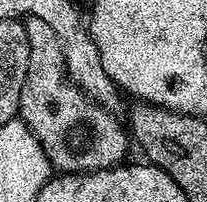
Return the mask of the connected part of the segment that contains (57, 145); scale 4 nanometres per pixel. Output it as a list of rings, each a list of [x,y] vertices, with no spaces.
[[[34,16],[24,17],[23,23],[29,43],[29,61],[19,98],[20,120],[32,130],[58,173],[98,172],[104,168],[116,168],[126,159],[125,151],[129,144],[131,148],[126,125],[122,121],[120,124],[110,109],[102,108],[74,86],[65,69],[63,50],[50,24]]]

